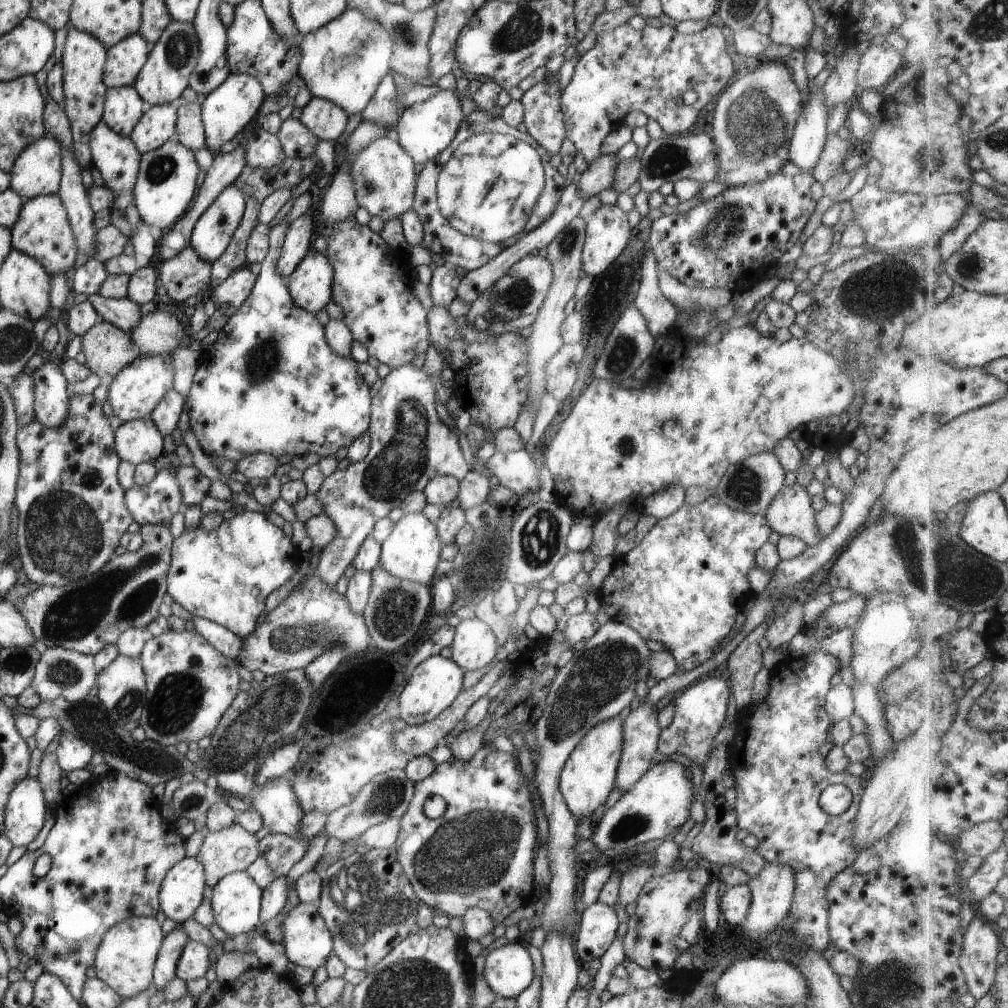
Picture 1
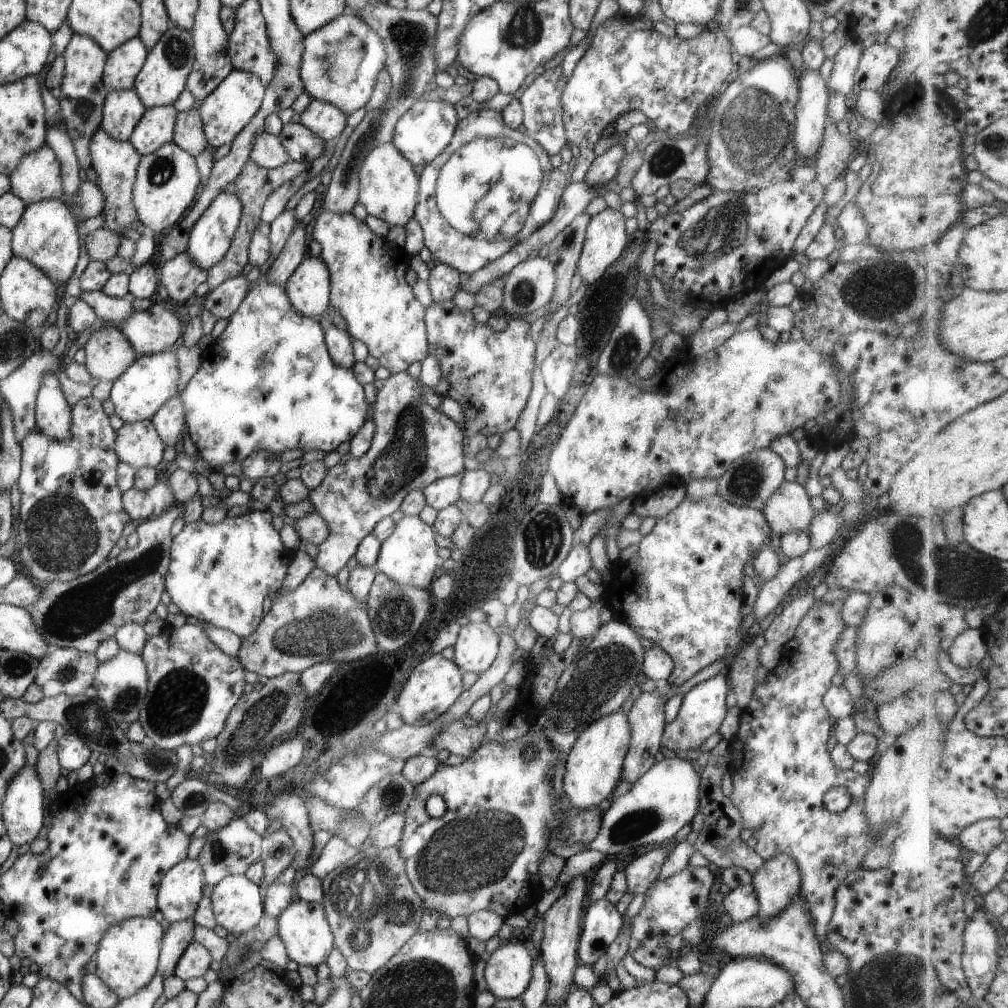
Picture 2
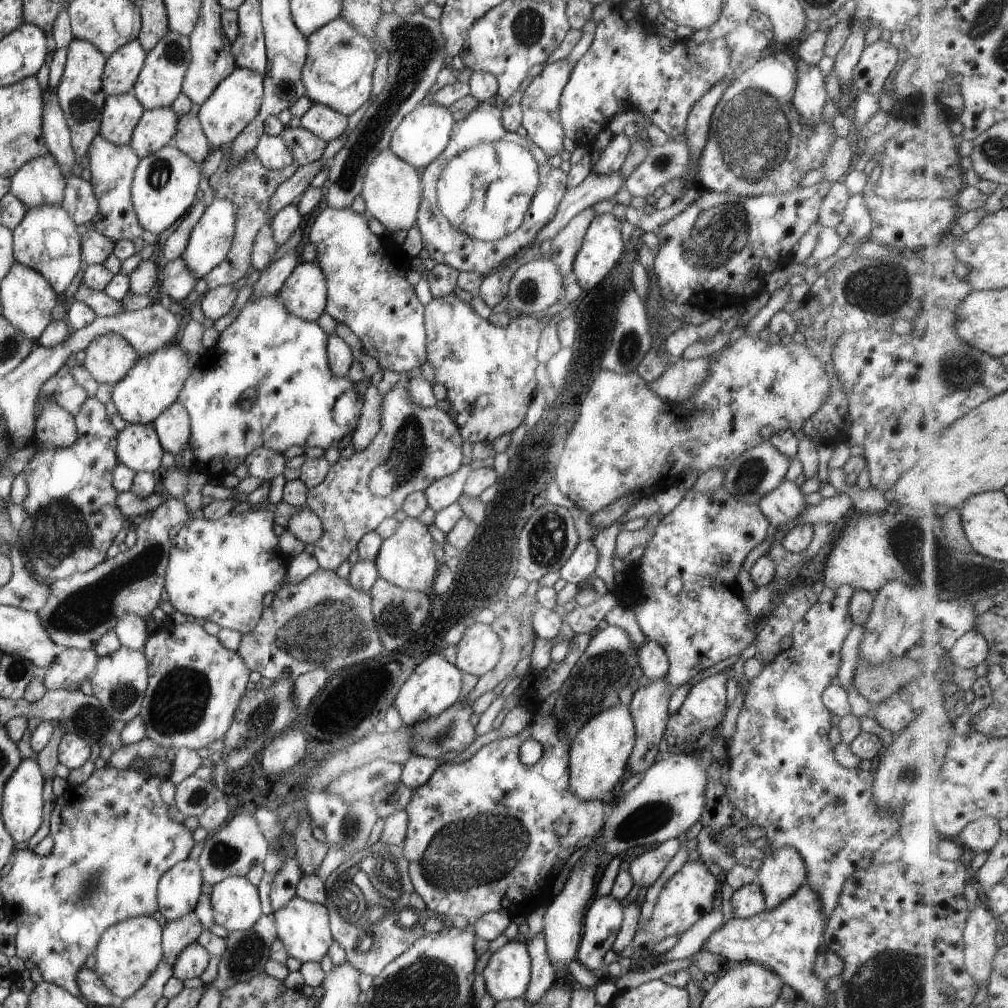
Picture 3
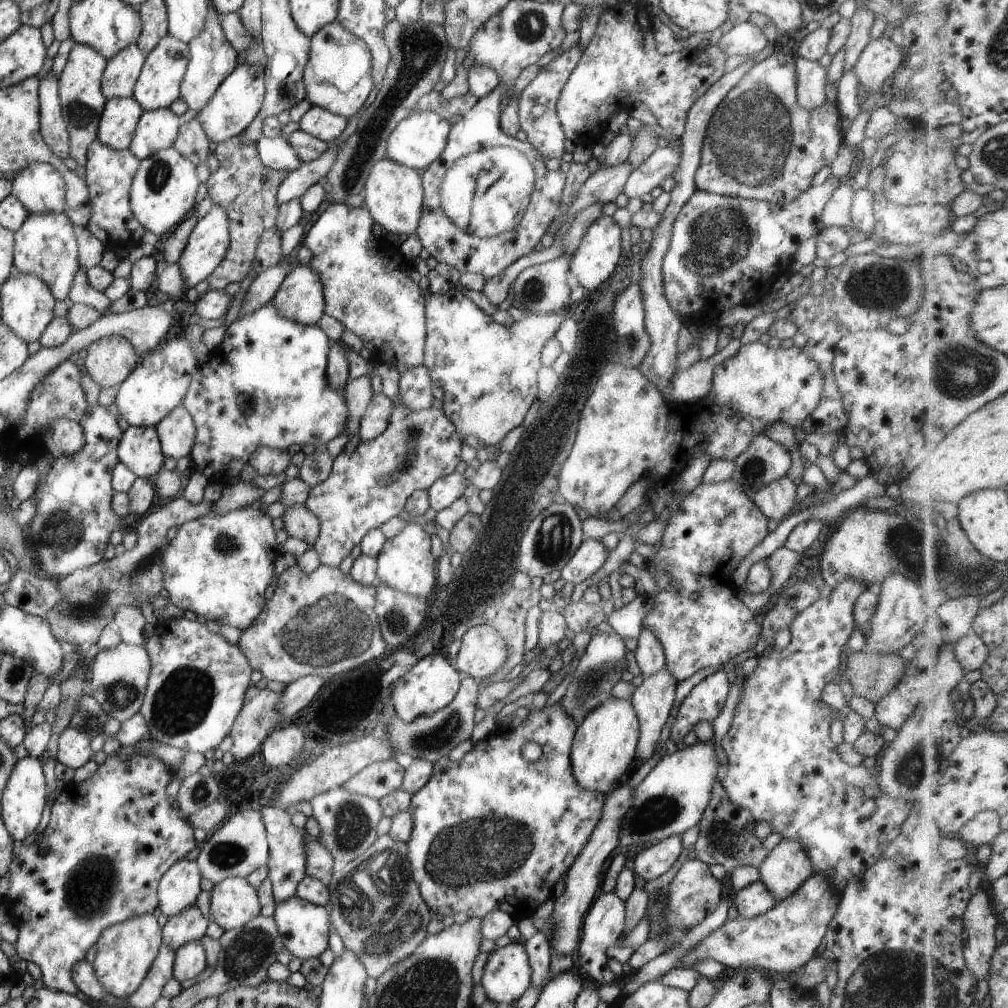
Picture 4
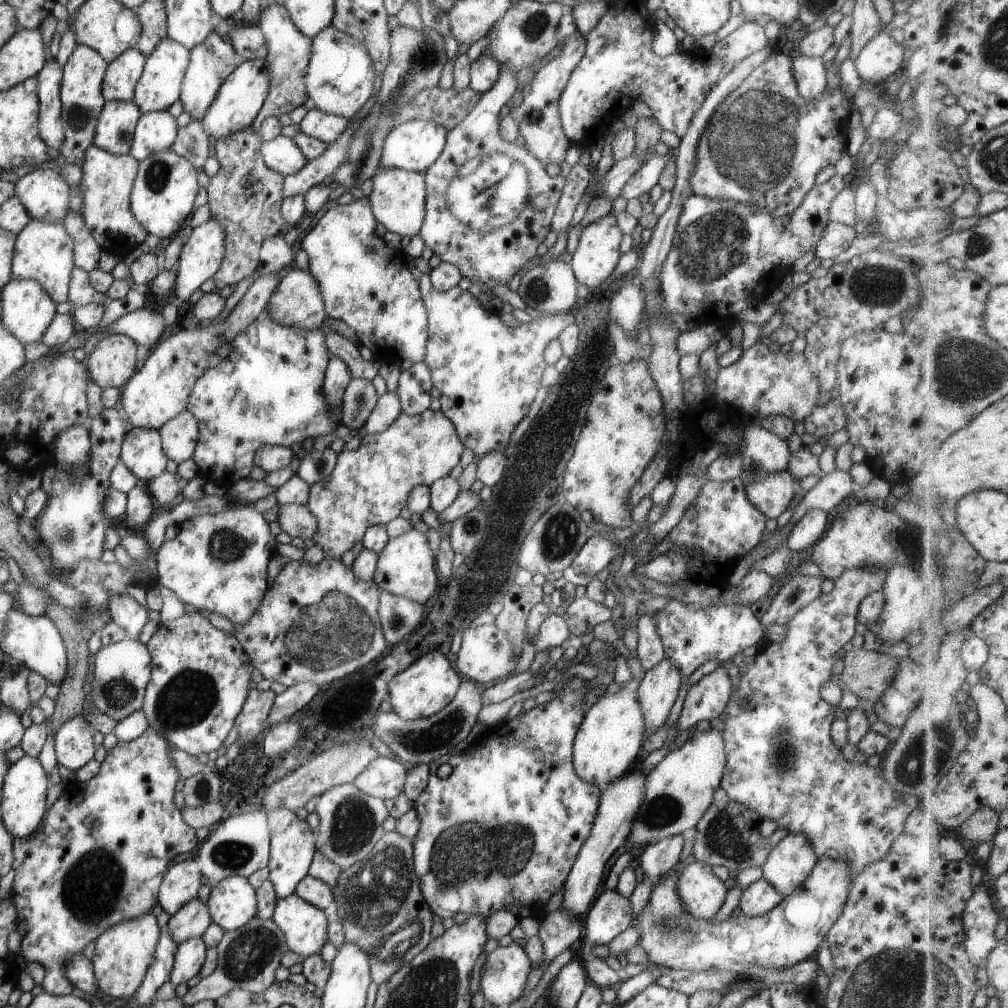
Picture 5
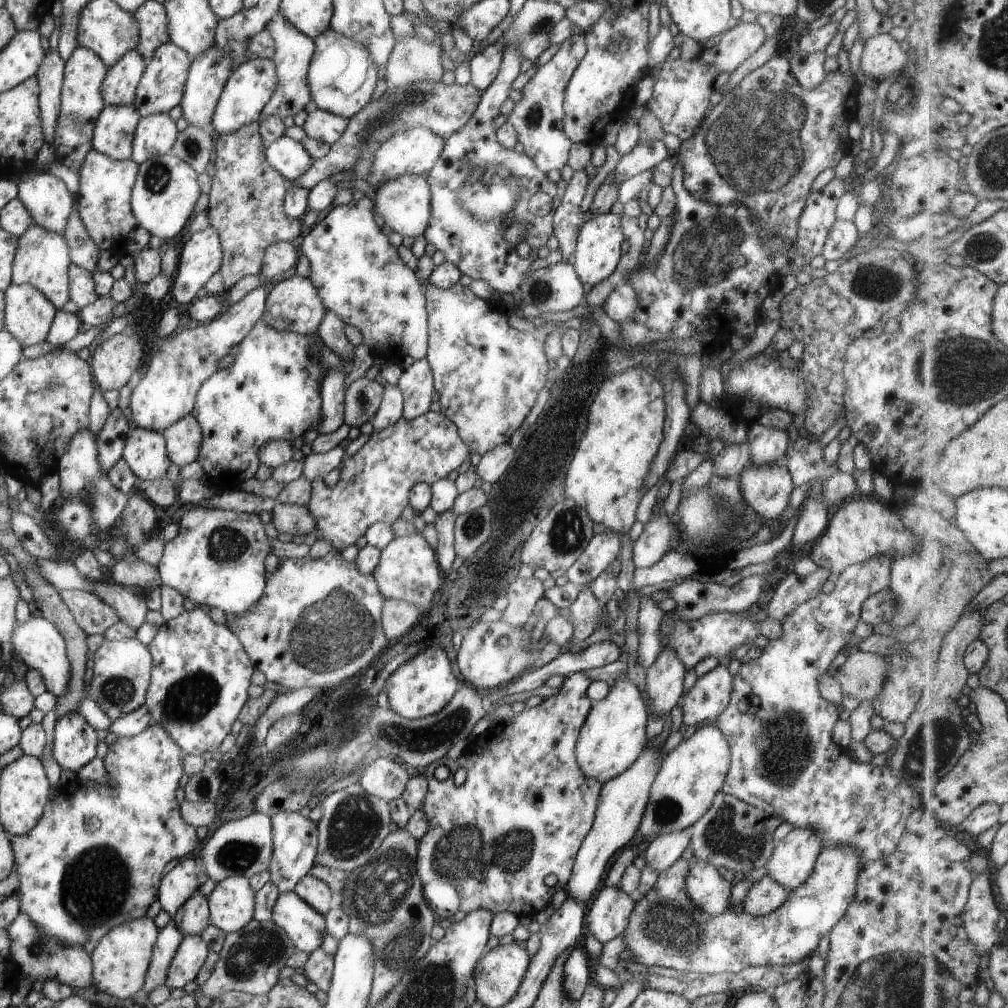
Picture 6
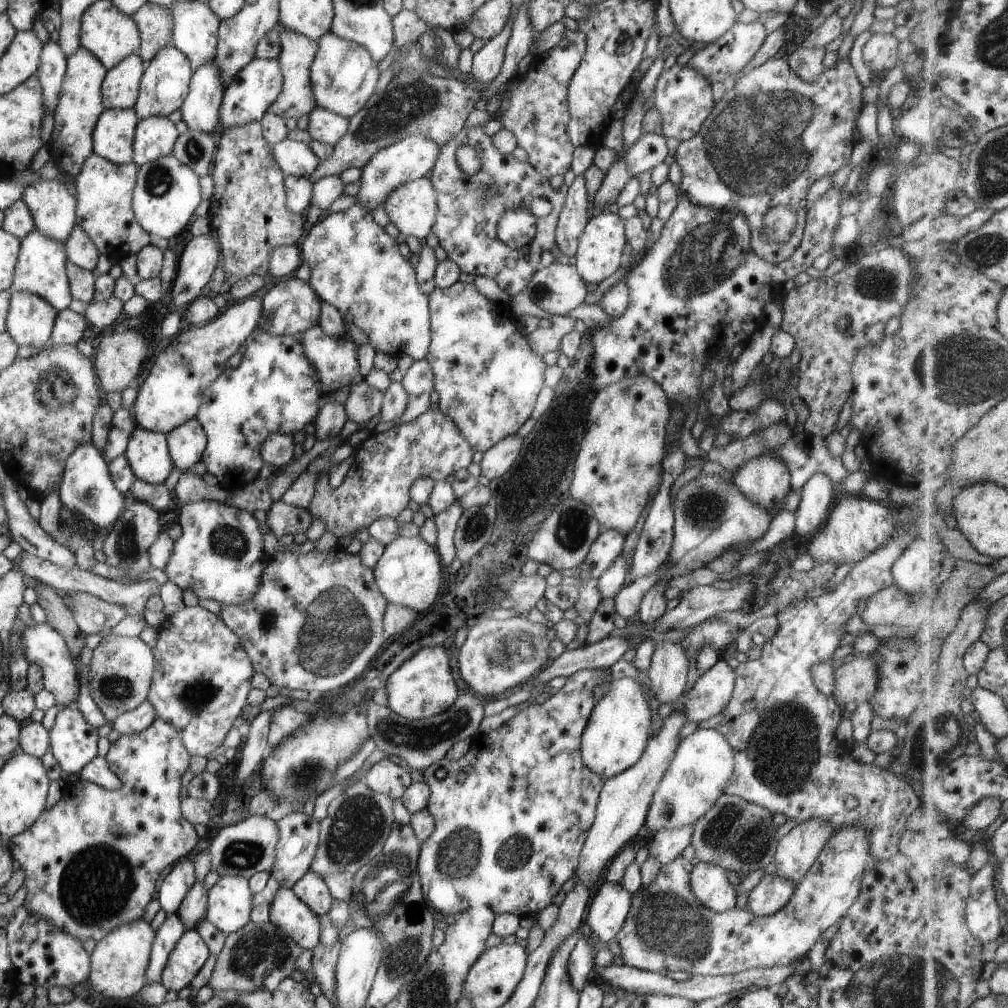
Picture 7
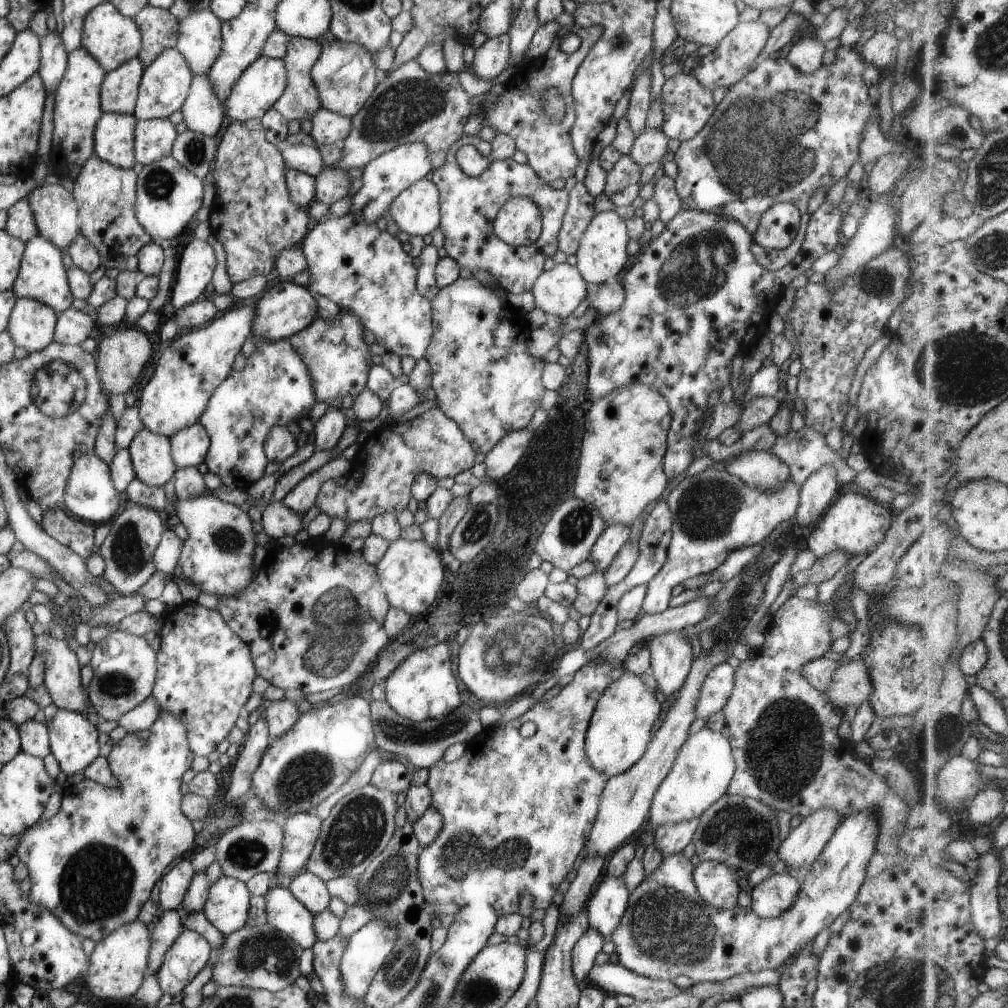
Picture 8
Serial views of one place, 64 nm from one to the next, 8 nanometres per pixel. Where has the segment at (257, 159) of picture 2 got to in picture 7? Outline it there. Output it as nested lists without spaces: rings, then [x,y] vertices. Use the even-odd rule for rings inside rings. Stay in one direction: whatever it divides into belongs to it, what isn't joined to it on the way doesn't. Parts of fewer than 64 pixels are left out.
[[[286,137],[272,145],[272,157],[285,177],[287,175],[308,177],[320,161],[308,144],[292,141]]]

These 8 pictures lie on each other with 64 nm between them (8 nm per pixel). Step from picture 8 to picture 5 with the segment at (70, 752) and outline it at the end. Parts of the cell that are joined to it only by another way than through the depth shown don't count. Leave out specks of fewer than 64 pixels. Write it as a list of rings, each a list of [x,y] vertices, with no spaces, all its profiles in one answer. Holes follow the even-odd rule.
[[[82,714],[62,722],[54,732],[54,755],[56,764],[76,771],[94,758],[91,739],[95,730]]]

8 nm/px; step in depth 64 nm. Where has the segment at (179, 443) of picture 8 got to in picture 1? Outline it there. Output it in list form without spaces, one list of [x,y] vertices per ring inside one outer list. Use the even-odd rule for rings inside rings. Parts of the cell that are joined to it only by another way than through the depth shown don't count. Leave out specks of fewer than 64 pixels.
[[[171,388],[160,398],[155,408],[150,412],[149,418],[164,437],[175,430],[183,408],[184,396]]]

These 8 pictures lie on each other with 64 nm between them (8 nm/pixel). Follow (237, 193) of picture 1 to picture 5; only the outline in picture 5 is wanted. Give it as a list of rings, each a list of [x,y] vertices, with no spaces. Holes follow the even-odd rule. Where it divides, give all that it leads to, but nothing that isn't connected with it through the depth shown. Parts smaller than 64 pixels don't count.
[[[211,218],[205,224],[194,228],[187,235],[174,267],[176,275],[172,291],[174,292],[175,302],[182,301],[185,303],[195,288],[198,288],[202,282],[215,274],[223,258],[223,237],[223,229]]]

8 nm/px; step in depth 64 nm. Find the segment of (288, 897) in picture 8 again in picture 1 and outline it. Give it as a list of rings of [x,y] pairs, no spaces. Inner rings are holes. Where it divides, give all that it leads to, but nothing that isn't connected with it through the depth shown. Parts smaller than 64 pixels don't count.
[[[300,902],[283,917],[281,930],[282,934],[278,939],[281,940],[289,961],[312,970],[325,964],[332,952],[332,936],[323,917],[317,912],[317,906]]]

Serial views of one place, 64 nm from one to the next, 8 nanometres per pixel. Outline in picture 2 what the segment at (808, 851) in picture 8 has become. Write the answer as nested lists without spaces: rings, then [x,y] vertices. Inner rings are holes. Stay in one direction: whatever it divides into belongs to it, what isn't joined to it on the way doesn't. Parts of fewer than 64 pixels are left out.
[[[779,853],[764,860],[752,874],[757,902],[755,916],[762,921],[780,913],[798,894],[800,872],[796,862],[787,854]]]

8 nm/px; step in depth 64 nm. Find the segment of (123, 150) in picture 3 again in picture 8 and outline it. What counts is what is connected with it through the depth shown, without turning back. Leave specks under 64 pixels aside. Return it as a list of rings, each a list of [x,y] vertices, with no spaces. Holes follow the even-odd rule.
[[[91,155],[80,168],[72,184],[72,195],[78,206],[80,233],[95,248],[103,262],[120,263],[125,256],[133,256],[151,240],[145,229],[137,222],[134,213],[137,168],[122,169]]]

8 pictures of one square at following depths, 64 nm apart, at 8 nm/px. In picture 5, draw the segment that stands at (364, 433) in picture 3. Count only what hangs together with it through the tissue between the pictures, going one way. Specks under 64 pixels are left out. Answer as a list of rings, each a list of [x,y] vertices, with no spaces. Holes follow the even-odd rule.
[[[385,391],[378,396],[374,409],[362,426],[366,430],[366,436],[383,432],[400,412],[400,400],[396,391]]]

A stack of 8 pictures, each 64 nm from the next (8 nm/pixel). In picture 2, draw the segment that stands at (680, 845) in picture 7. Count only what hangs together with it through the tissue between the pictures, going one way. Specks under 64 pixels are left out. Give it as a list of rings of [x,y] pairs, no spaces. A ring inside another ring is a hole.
[[[670,840],[668,844],[669,846],[665,846],[666,850],[659,845],[627,863],[623,870],[627,883],[625,893],[631,892],[633,896],[639,892],[644,893],[657,879],[661,864],[666,858],[666,852],[669,853],[677,843],[675,840]]]

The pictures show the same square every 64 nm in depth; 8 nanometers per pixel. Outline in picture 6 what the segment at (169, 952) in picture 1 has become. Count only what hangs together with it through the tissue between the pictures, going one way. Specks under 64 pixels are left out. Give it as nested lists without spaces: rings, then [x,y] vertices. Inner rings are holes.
[[[195,889],[189,898],[172,914],[173,921],[183,936],[199,935],[210,922],[206,898]]]

